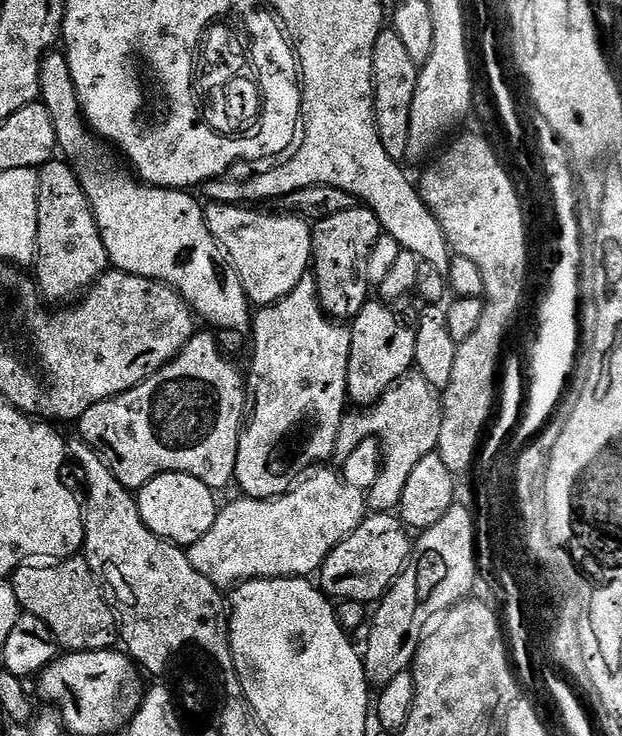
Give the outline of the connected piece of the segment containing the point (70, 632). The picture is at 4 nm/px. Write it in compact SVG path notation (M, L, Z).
M65 558L48 562L45 568L21 566L12 573L10 583L21 609L34 618L42 618L54 634L57 645L68 652L102 652L118 640L116 613L105 589L83 558Z

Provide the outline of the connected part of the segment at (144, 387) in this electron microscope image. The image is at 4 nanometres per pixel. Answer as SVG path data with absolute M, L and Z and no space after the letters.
M197 331L196 335L190 338L190 342L186 342L186 346L174 359L168 361L167 364L161 366L152 376L148 376L138 386L134 386L130 390L126 390L121 396L110 398L106 402L98 402L98 406L90 406L90 410L86 410L86 414L82 414L78 421L79 439L85 440L102 458L102 462L106 462L108 469L114 474L114 478L118 478L118 482L122 482L122 486L126 486L129 490L139 490L144 487L146 482L150 482L158 474L166 474L167 472L181 472L182 474L190 474L194 478L198 478L207 488L213 490L221 490L229 483L230 485L236 479L236 463L238 462L238 442L240 434L244 430L246 423L246 376L239 372L226 357L220 353L220 348L216 345L216 340L211 336L211 331Z

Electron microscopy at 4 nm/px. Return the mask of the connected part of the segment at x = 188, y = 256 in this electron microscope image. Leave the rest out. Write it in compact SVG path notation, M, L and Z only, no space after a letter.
M63 51L49 52L40 66L40 100L52 115L59 151L69 161L74 162L76 175L80 177L80 184L84 187L88 204L92 208L100 237L108 251L111 267L117 272L129 272L135 276L169 284L180 293L181 298L203 323L205 320L206 323L213 324L208 325L213 329L229 328L232 332L238 331L239 328L247 329L250 324L248 295L244 293L238 274L228 263L223 248L210 234L201 201L196 201L191 191L154 188L151 184L141 182L135 175L127 176L116 165L115 155L104 156L105 145L98 142L84 119L84 113L80 111L80 103L74 90L74 78L70 78L70 66Z

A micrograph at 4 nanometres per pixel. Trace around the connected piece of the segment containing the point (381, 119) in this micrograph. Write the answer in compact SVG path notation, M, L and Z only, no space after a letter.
M385 27L378 34L378 42L374 42L374 58L372 59L372 85L374 86L374 102L376 103L376 129L382 142L382 150L390 154L397 162L408 160L410 146L410 106L414 106L414 90L418 86L420 68L410 58L402 38L391 27Z

